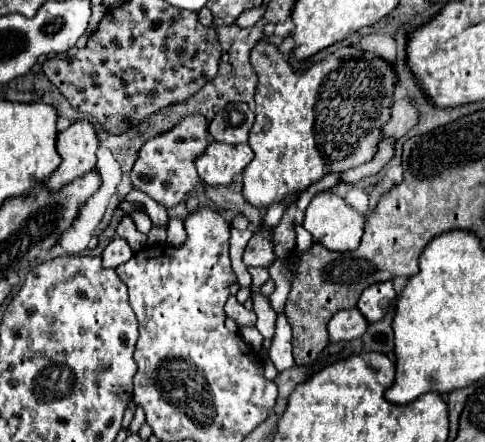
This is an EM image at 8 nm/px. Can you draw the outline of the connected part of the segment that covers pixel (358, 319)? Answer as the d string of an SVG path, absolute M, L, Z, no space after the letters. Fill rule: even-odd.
M358 308L340 310L328 322L328 338L330 342L348 342L356 340L366 332L366 318L360 314Z

